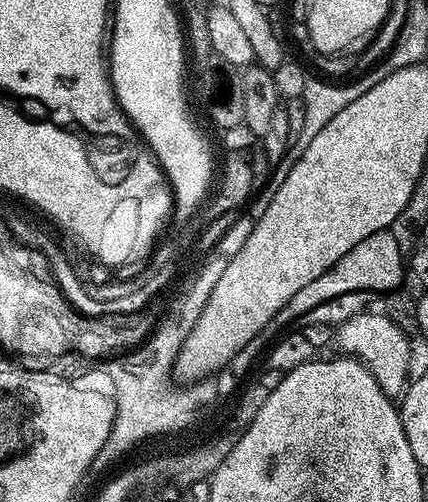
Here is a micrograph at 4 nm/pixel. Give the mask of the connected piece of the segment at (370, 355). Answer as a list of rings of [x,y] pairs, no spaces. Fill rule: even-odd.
[[[368,309],[362,311],[357,317],[349,317],[349,321],[337,328],[337,346],[344,356],[359,360],[373,373],[377,385],[387,395],[402,396],[409,382],[409,353],[411,352],[411,339],[408,332],[398,327],[389,316],[376,313]]]

